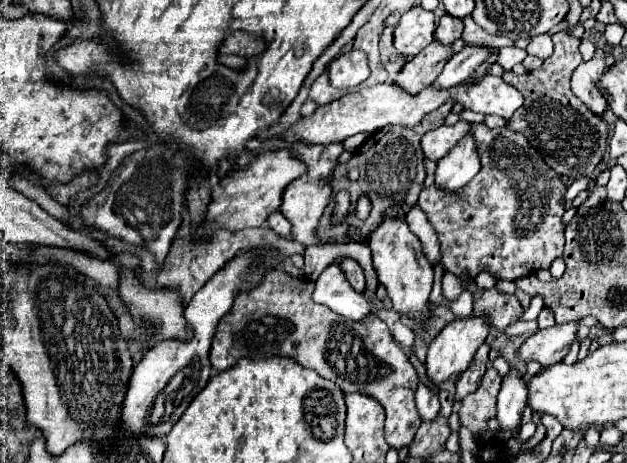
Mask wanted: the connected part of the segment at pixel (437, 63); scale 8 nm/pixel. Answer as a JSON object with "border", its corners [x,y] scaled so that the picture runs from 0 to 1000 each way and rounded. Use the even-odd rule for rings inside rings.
{"border":[[[691,86],[675,112],[668,112],[662,125],[656,125],[643,151],[633,160],[630,181],[636,181],[646,199],[665,203],[678,186],[691,181],[707,151],[707,138],[719,125],[719,104],[716,95],[700,95],[700,86]]]}

